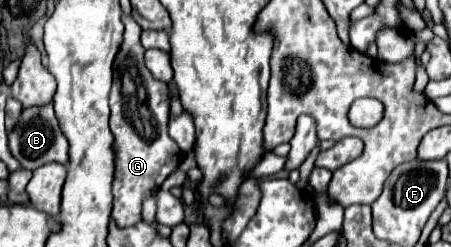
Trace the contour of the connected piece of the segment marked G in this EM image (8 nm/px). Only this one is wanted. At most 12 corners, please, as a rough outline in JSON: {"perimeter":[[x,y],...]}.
{"perimeter":[[122,16],[110,130],[118,228],[178,170],[170,92]]}

